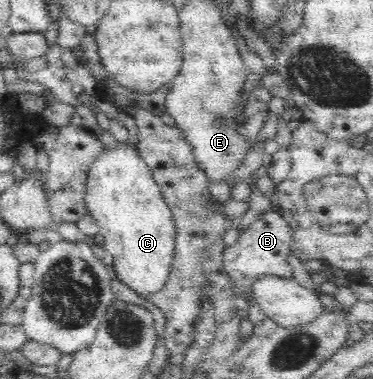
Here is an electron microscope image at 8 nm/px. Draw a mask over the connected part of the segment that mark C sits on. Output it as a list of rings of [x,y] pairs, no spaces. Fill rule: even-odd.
[[[123,142],[115,148],[106,148],[104,145],[104,150],[87,168],[84,202],[88,215],[91,215],[99,225],[100,234],[104,238],[102,246],[114,256],[114,270],[117,277],[131,285],[131,288],[140,295],[161,289],[163,283],[167,281],[174,258],[176,222],[158,182],[154,180],[151,167],[147,165],[139,150]]]

